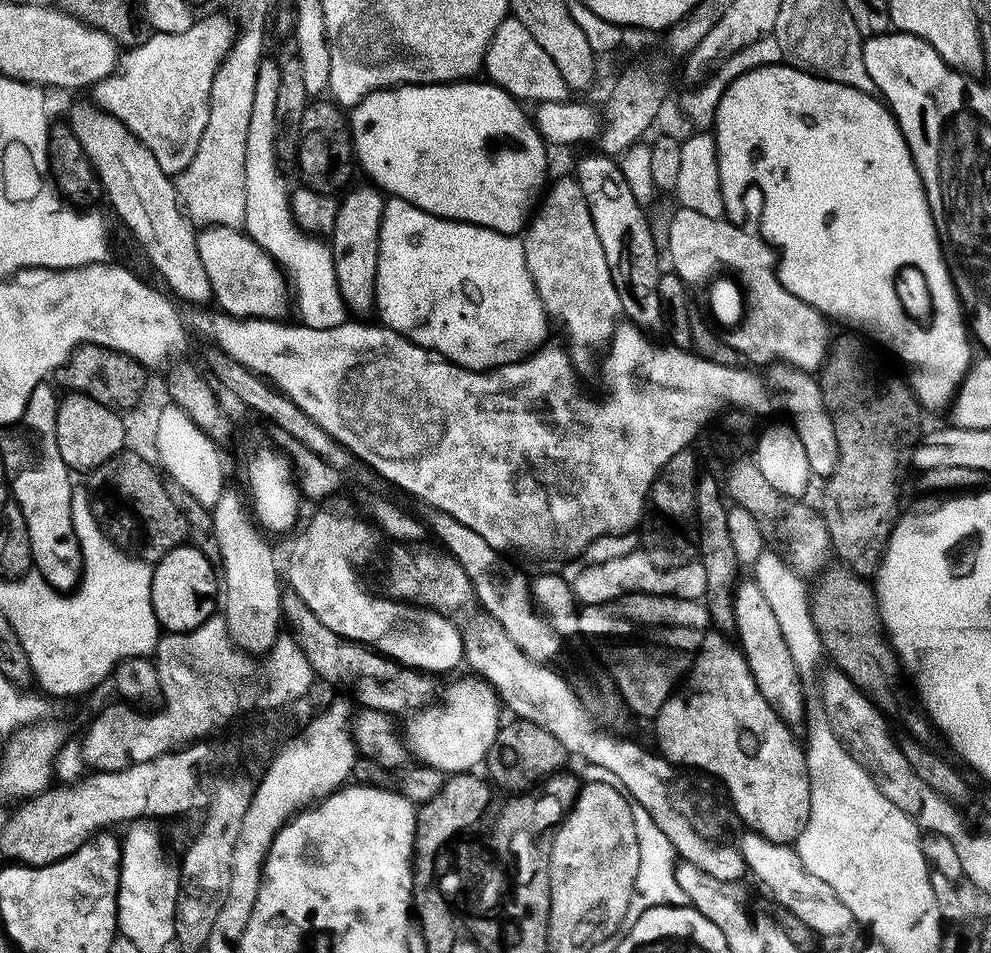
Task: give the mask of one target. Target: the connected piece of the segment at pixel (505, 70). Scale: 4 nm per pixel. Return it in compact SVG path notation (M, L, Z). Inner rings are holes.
M515 18L503 20L494 34L488 49L484 51L483 71L488 72L487 79L513 94L524 92L525 101L539 102L542 100L569 99L570 89L566 78L558 74L558 66L554 66L554 58L538 44L534 34L522 26L522 22Z

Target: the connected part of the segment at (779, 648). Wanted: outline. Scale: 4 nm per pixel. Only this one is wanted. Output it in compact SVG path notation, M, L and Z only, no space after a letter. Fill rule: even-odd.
M741 579L735 585L733 612L738 646L748 660L750 674L762 690L766 702L789 726L797 726L804 720L804 684L800 681L801 669L790 654L790 646L786 646L786 638L778 626L778 618L774 618L774 610L770 610L770 602L758 590L755 579Z

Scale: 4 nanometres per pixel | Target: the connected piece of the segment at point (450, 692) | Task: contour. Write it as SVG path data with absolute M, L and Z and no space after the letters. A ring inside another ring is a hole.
M467 674L461 680L456 680L435 702L413 711L407 717L408 725L403 725L402 735L411 751L416 752L421 761L430 766L434 766L438 770L442 770L445 774L455 774L457 772L471 772L479 769L485 763L487 754L493 751L496 743L496 735L498 734L502 719L502 705L497 691L488 683L487 680L476 674Z

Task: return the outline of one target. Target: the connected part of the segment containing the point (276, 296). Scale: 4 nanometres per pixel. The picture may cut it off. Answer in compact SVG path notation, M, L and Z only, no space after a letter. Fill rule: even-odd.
M208 226L205 227L203 231L199 233L199 235L197 235L196 246L198 250L198 258L201 259L201 264L206 272L206 278L208 279L208 281L210 282L210 286L212 287L212 294L215 303L220 303L221 306L219 307L223 309L225 313L228 313L230 316L255 318L258 320L275 320L280 316L279 312L284 308L284 292L286 296L285 277L278 271L278 265L276 261L268 256L268 254L265 253L262 249L260 249L259 246L257 246L257 244L255 244L248 235L232 226Z

